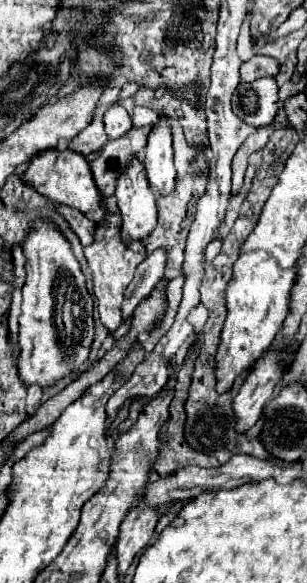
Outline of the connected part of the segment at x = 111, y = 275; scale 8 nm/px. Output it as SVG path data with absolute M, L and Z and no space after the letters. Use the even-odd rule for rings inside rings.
M108 214L106 218L102 218L96 228L94 228L94 244L84 248L84 256L88 262L88 268L92 272L92 284L94 284L94 296L98 298L98 312L100 312L100 320L102 324L114 332L120 322L122 322L122 296L124 296L124 288L130 284L136 266L146 258L146 250L144 244L138 240L132 240L128 246L122 242L120 238L120 220L118 214Z

